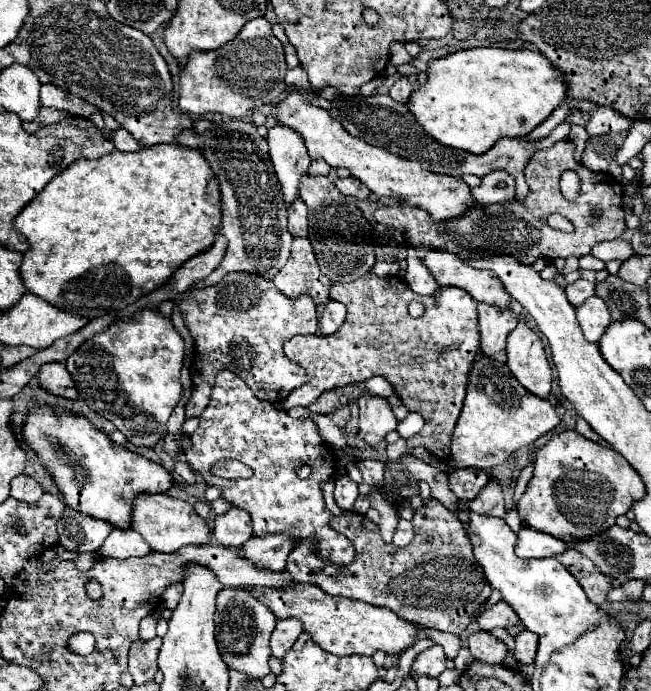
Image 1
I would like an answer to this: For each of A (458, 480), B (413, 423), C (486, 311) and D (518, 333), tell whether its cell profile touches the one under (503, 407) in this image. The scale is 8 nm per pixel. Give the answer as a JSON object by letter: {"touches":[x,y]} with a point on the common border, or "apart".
{"A":{"touches":[469,467]},"B":"apart","C":{"touches":[492,359]},"D":{"touches":[522,384]}}

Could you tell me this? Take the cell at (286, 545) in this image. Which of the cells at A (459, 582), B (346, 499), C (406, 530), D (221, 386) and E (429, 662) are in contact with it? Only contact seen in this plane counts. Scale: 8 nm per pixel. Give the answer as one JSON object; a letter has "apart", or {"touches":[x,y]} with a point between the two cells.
{"A":{"touches":[288,555]},"B":"apart","C":"apart","D":{"touches":[275,532]},"E":"apart"}

